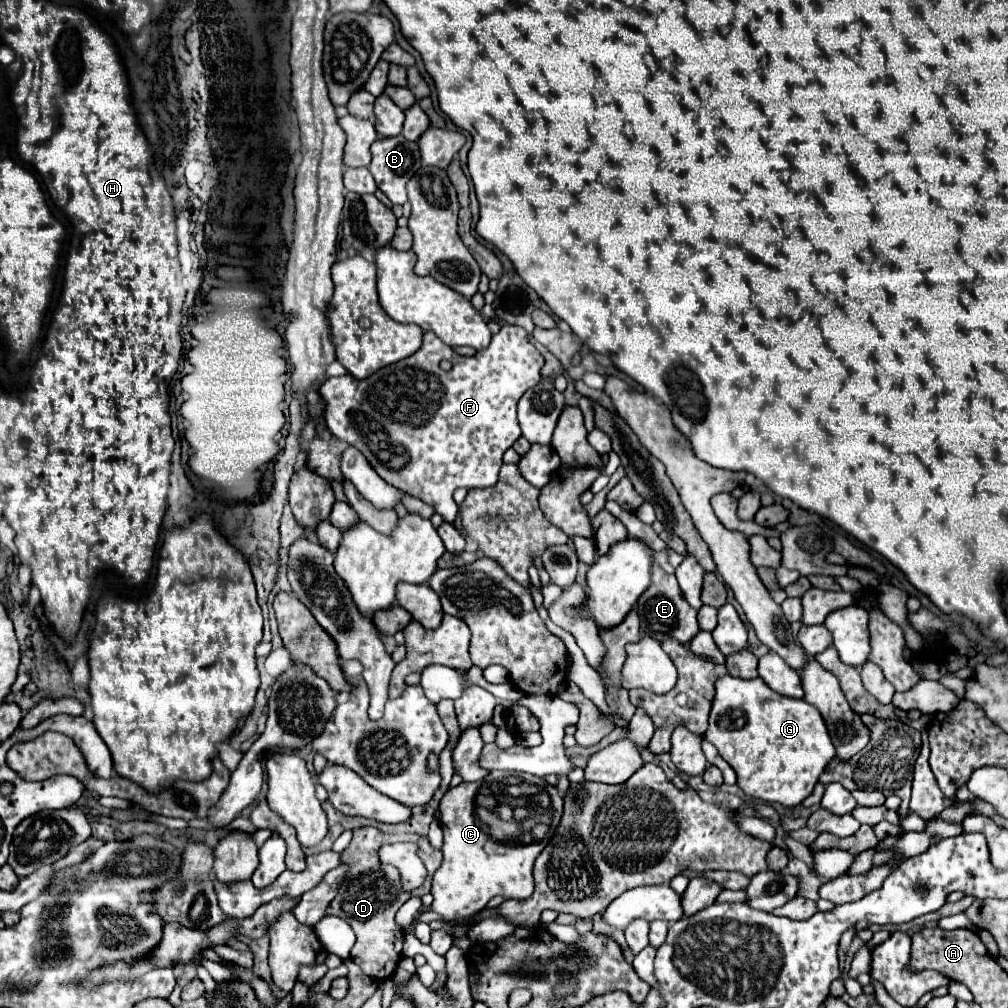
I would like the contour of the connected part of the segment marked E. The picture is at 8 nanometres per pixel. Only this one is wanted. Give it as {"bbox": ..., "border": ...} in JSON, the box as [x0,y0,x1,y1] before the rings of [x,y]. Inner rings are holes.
{"bbox":[636,563,700,643],"border":[[[652,563],[652,583],[640,595],[640,599],[636,603],[636,611],[638,611],[638,617],[640,617],[642,633],[650,635],[658,641],[666,641],[666,639],[674,637],[680,643],[688,643],[700,631],[698,621],[696,621],[696,609],[692,609],[686,603],[686,599],[682,597],[682,591],[678,587],[676,577],[664,573],[658,563]]]}

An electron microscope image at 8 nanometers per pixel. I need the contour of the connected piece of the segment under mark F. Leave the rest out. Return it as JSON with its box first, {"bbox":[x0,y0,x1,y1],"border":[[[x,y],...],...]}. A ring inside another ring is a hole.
{"bbox":[318,325,544,525],"border":[[[502,325],[502,329],[492,335],[490,345],[472,357],[462,357],[452,347],[446,347],[434,333],[424,333],[424,343],[414,355],[376,371],[368,379],[354,379],[352,375],[330,377],[320,385],[318,393],[326,403],[324,423],[336,439],[362,451],[386,483],[432,505],[444,521],[454,525],[458,505],[452,493],[458,487],[496,485],[504,451],[522,435],[516,419],[518,399],[540,381],[542,365],[544,357],[518,325]],[[442,359],[452,363],[450,371],[440,369]]]}

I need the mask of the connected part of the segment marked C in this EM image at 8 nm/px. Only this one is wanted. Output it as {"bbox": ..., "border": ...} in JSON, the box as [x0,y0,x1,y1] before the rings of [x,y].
{"bbox":[432,771,562,919],"border":[[[490,771],[488,777],[484,777],[482,781],[476,781],[476,783],[460,783],[458,787],[450,789],[442,799],[440,799],[440,827],[442,827],[442,833],[444,833],[444,845],[442,845],[442,851],[444,851],[444,861],[442,861],[442,867],[434,873],[432,877],[432,897],[434,897],[434,903],[432,903],[432,911],[446,917],[446,919],[464,919],[464,917],[472,917],[472,915],[478,915],[486,903],[496,897],[496,895],[502,895],[504,899],[526,899],[532,895],[534,891],[534,879],[532,879],[532,867],[534,867],[534,861],[536,857],[540,855],[542,847],[546,847],[560,823],[560,817],[562,817],[562,797],[558,793],[556,787],[548,785],[544,779],[540,777],[534,777],[534,775],[520,775],[516,771]]]}

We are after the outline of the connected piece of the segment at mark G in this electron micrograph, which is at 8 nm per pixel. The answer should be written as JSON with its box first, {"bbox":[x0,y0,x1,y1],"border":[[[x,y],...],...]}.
{"bbox":[704,675,836,807],"border":[[[724,675],[716,681],[710,727],[704,737],[736,771],[738,787],[746,795],[784,807],[800,805],[836,755],[820,711],[804,699],[778,695],[760,677],[738,679]]]}

